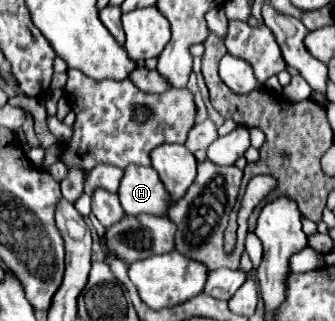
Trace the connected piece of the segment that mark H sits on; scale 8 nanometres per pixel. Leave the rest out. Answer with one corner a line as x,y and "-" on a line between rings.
128,166
120,180
118,198
126,214
156,214
164,216
168,194
150,166

